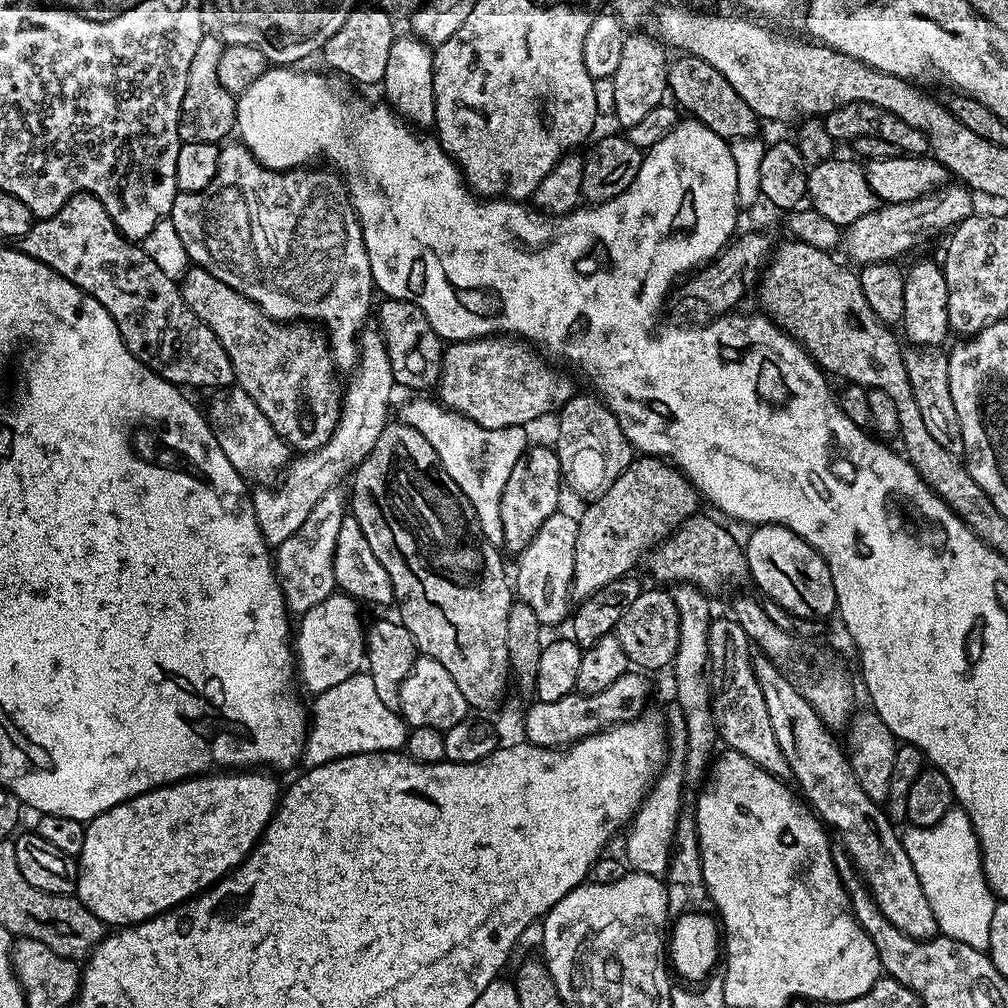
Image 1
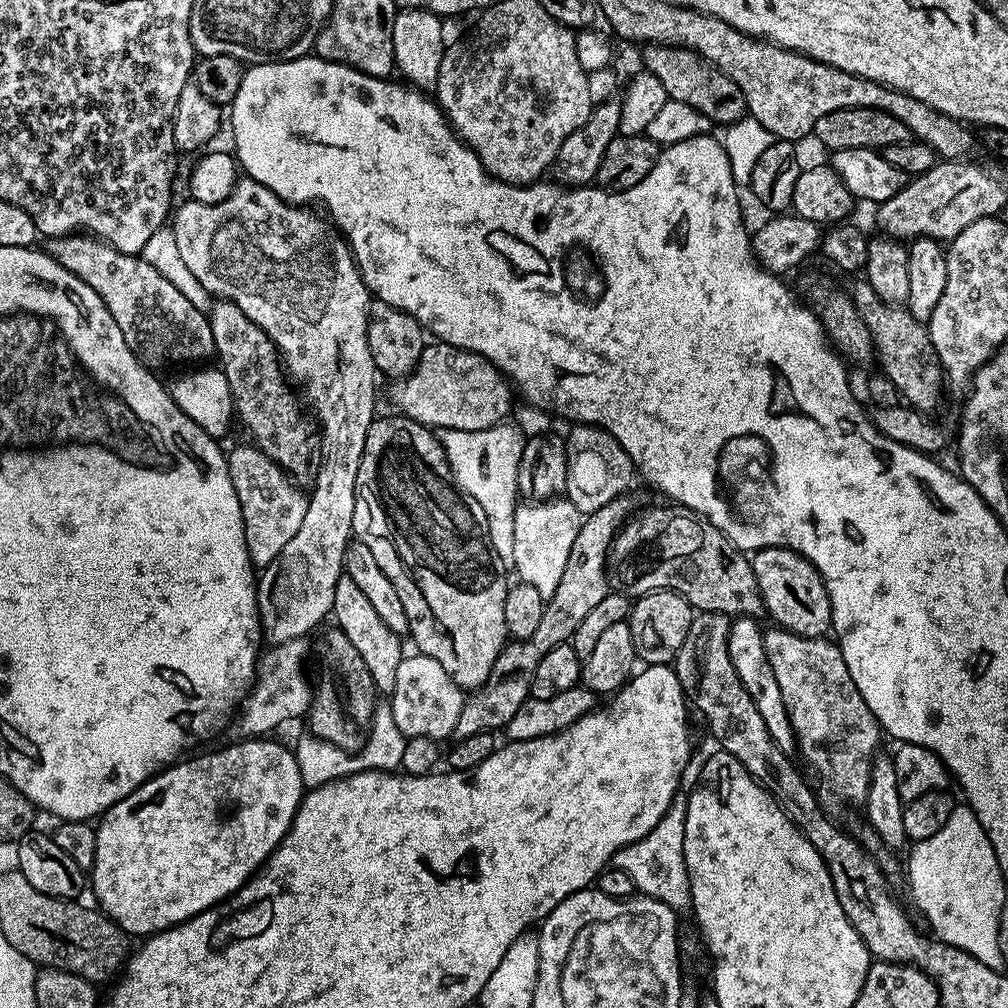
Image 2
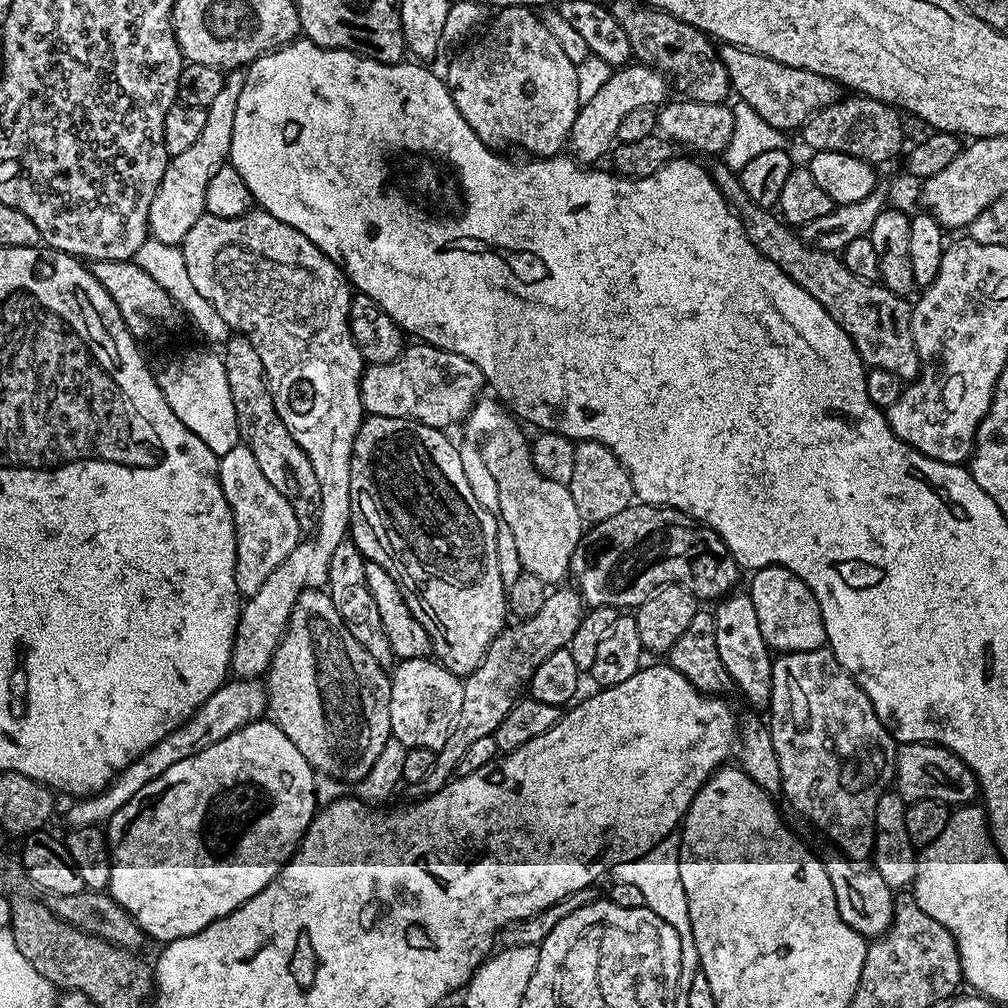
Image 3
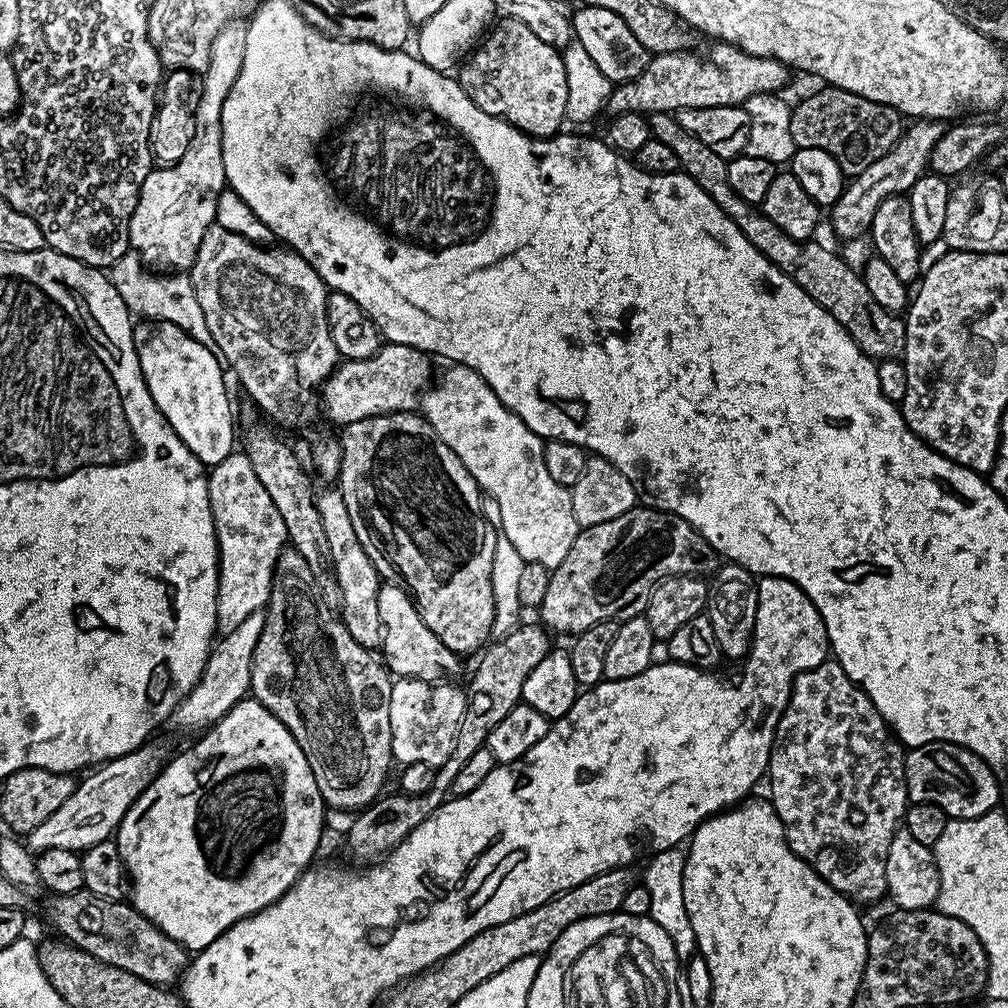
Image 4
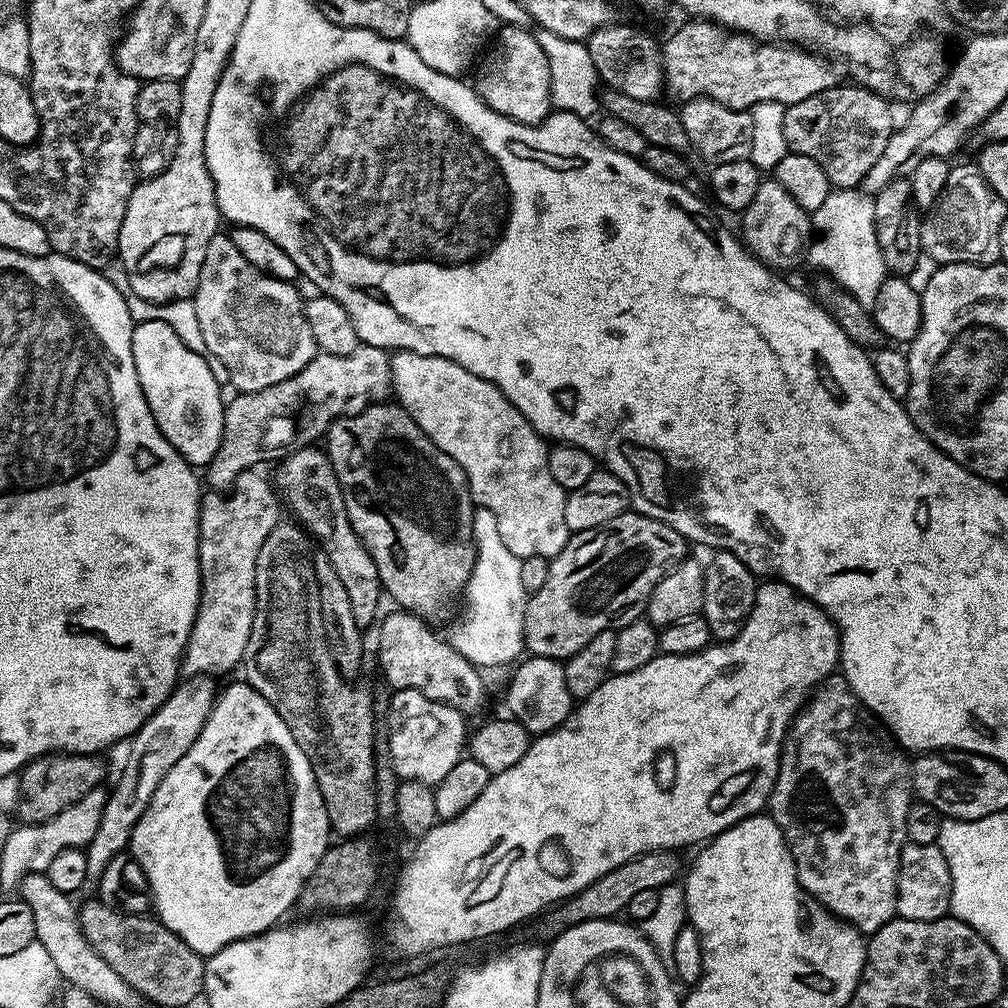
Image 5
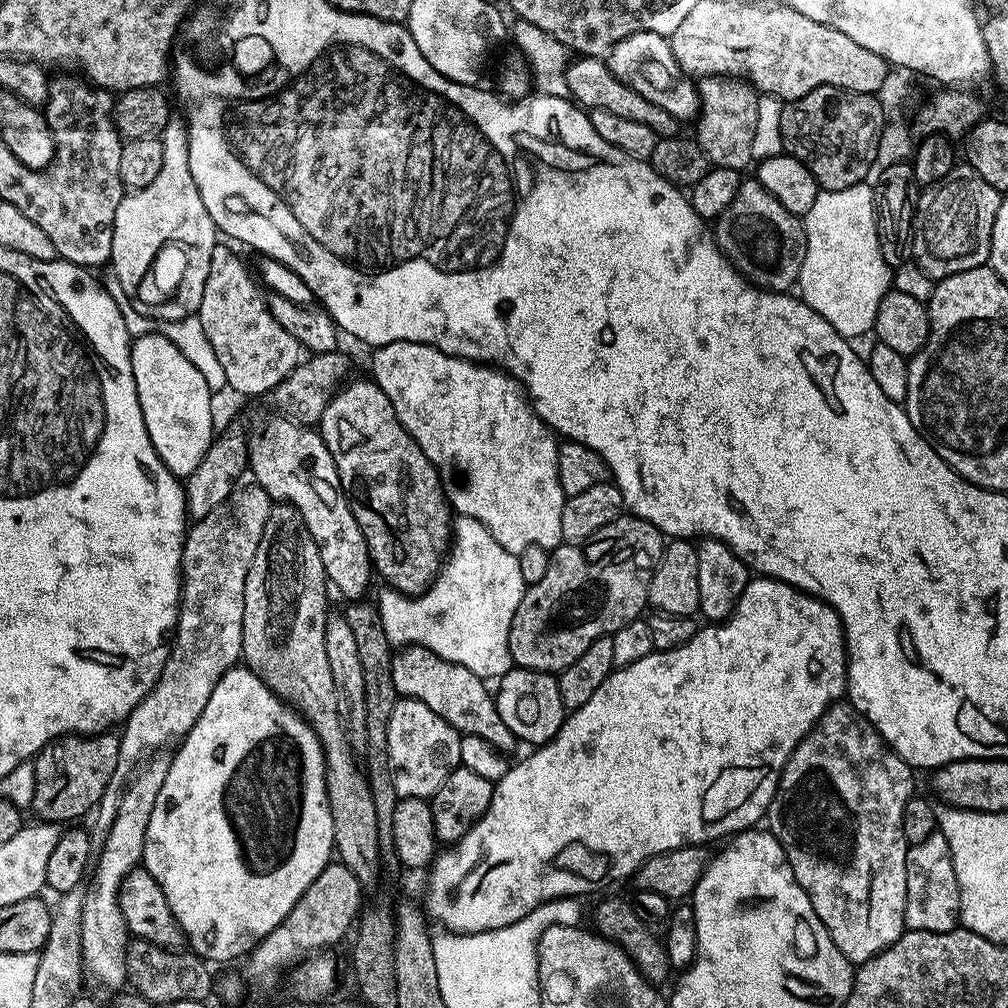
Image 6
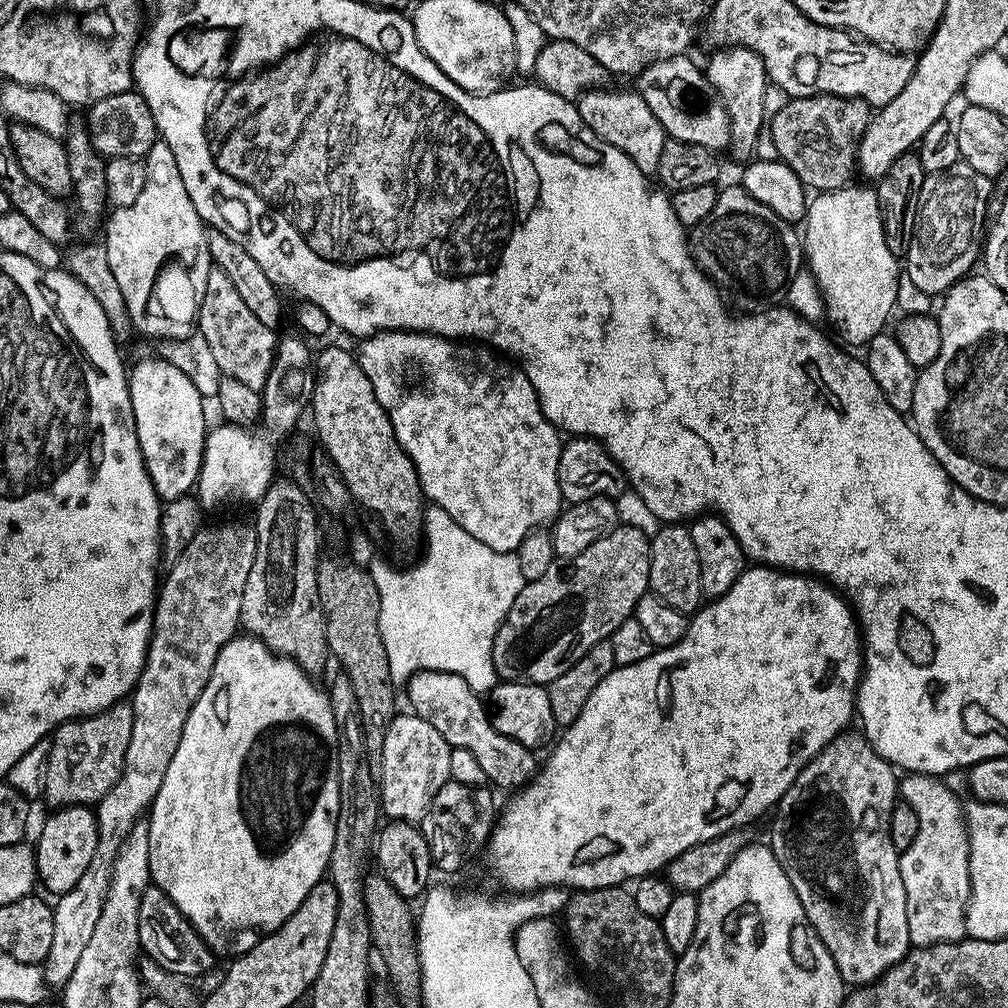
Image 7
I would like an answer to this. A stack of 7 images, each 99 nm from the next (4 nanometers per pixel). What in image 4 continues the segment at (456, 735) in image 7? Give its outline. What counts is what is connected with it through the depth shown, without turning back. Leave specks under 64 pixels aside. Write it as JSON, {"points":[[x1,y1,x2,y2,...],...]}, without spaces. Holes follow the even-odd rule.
{"points":[[398,582,381,583,378,590,378,618,380,619,380,643,386,667,393,677,405,680,425,680,431,684,451,681,460,672,461,657,452,652,422,622,408,591]]}

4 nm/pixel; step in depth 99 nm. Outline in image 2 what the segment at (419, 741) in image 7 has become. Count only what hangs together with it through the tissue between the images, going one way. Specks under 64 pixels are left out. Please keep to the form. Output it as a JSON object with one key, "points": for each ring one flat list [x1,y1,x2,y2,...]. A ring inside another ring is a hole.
{"points":[[423,654,405,655,398,666,398,682,394,682,394,690,390,694,390,707,394,714,394,722,398,730,402,730,405,738,425,736,437,742,455,733,458,726,458,714,462,714,466,696,456,683,442,670,442,662]]}

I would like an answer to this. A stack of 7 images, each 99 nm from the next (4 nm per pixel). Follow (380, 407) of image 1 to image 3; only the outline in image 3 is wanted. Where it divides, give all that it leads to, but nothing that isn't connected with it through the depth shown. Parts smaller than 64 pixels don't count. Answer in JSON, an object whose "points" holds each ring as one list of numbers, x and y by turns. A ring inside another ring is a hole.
{"points":[[244,443,236,444,234,450,219,457,219,462,222,494,226,494,226,502,232,507,236,527,236,585,241,597,247,598,262,587,262,582,301,543,302,529,296,523,294,506,266,482,266,474,262,474,254,454]]}

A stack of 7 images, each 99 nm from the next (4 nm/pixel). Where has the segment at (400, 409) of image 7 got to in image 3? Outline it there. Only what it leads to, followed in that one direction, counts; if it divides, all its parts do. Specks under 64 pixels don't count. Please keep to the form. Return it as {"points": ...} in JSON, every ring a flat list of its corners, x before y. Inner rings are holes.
{"points":[[495,399,492,400,477,400,468,414,466,427,472,432,488,432,482,451,490,474,494,474,494,482,498,482,499,519,510,526,510,534,514,534,521,569,542,578,544,584,559,585,563,581,560,579,569,575,572,555,586,531,585,521,580,519,567,484,546,478,534,466,532,445,529,437,524,437,525,429,516,428,517,421,502,410]]}

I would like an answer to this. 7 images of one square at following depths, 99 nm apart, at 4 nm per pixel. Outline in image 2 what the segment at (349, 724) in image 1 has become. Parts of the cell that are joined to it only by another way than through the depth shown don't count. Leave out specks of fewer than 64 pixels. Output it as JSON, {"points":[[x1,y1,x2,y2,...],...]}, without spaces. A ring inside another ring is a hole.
{"points":[[387,703,376,705,376,713,372,719,372,731,364,747,351,753,344,748,336,748,330,742,317,740,311,734,305,734,297,744,294,744,296,761,302,774,305,789,317,788,331,780,340,780,355,772,391,772,400,768,402,750,406,750,406,738,402,730,394,722,394,714]]}

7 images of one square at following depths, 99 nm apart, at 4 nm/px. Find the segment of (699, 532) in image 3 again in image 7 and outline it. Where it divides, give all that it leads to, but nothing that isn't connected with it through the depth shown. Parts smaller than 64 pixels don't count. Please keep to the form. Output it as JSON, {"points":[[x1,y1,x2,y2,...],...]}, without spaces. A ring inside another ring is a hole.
{"points":[[617,526,610,534,598,538,598,542,594,542,594,546,586,546,586,550,582,550,582,554,571,558,553,560,551,566,543,572,542,578,534,578,525,583,524,589,518,594,518,598,514,598,514,606,510,606,506,618,498,626,498,634,494,638,494,646,492,647,492,661,494,662,494,670,497,677,501,681,522,680,530,684,542,684,545,686,553,684,559,676,566,674,566,670,570,670,570,666,574,666,574,662,578,662,578,658,582,658,582,654,586,654,586,650,590,650,590,646,609,639,614,634,614,630,618,630,618,626,622,626,622,622,633,619,638,598,642,598,649,591,649,574,650,536,647,531,644,533,640,528]]}

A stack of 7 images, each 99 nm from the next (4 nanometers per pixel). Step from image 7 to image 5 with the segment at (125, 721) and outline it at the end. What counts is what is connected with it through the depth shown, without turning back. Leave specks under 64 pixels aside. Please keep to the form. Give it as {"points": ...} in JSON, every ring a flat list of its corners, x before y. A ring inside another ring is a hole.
{"points":[[49,754,40,756,24,765,19,773,20,803,18,815,24,824,41,824,74,806,90,790,103,785,104,764,95,755,74,756,71,754]]}

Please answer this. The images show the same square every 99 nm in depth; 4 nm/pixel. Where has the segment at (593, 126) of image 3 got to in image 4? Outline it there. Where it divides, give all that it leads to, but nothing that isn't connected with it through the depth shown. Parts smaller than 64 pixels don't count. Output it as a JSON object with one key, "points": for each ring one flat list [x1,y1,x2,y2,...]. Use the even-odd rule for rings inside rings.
{"points":[[721,43,713,60,699,56,696,50,674,54,653,55,648,68,638,78,613,87,606,105,612,116,638,112,681,112,684,108,713,108,714,106,743,106,754,94,776,94,788,80,787,64,746,54,733,44]]}

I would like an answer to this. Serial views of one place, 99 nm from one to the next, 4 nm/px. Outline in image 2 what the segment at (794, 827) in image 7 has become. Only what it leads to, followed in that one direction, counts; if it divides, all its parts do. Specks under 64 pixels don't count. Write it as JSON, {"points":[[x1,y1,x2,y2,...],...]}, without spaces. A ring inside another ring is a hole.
{"points":[[779,626,765,627,763,634,766,658,770,658,778,690,782,690,795,747,798,752,800,748,805,762,812,764,834,803,863,805,870,790,870,770,882,729,870,706,866,706,866,698,858,694,839,644,819,636,799,636]]}

